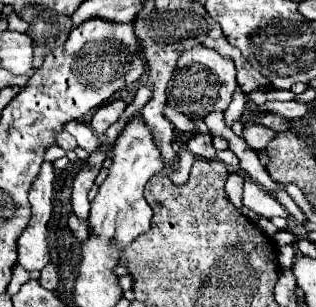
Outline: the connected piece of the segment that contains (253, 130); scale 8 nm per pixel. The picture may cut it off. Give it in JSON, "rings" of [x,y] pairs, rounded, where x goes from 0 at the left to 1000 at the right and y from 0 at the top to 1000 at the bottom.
{"rings":[[[820,404],[769,417],[769,450],[775,450],[782,476],[801,489],[832,489],[851,469],[851,456],[864,456],[864,443],[870,443],[864,423],[820,410]]]}

